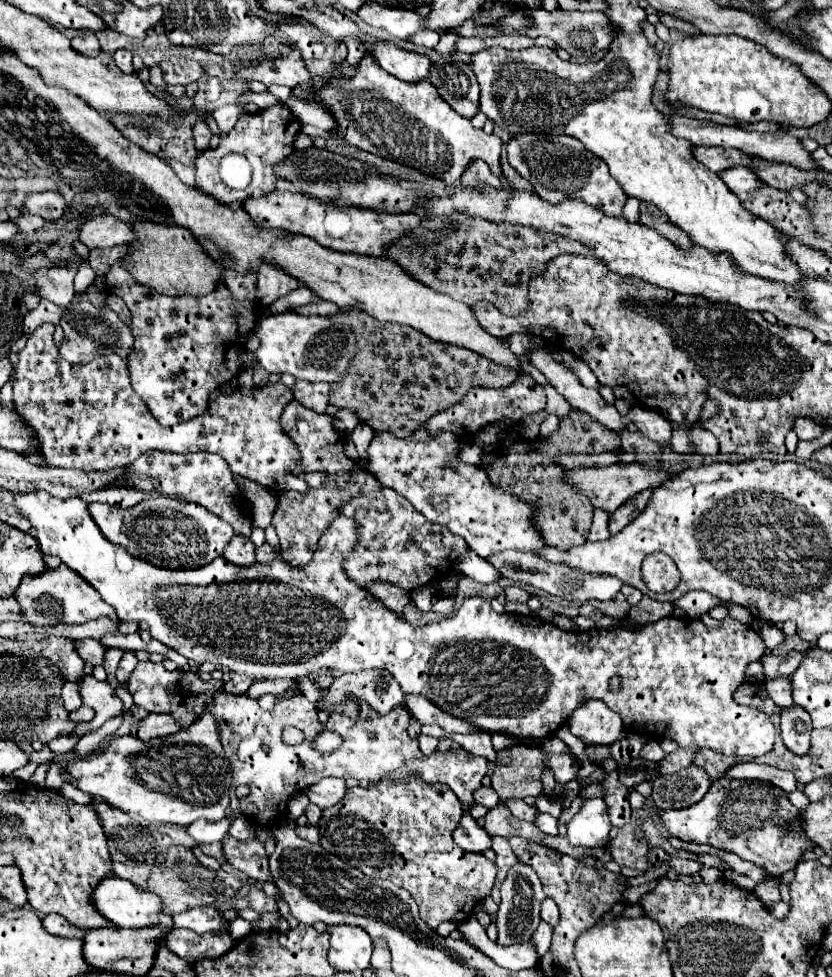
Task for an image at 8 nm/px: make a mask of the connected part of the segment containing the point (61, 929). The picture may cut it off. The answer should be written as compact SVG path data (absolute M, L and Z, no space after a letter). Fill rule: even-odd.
M46 915L46 917L42 919L42 923L44 923L44 929L46 929L48 933L52 933L52 935L58 935L58 937L74 937L74 939L82 939L82 937L84 937L84 931L82 931L82 929L70 925L70 923L68 923L64 917L60 917L60 915Z

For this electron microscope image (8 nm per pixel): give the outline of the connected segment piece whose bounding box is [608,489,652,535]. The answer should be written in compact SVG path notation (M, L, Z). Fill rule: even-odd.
M646 489L646 491L638 493L636 497L630 497L620 509L616 509L616 511L610 515L610 523L608 523L610 533L616 535L616 533L620 533L628 523L632 523L632 521L646 509L650 497L652 497L652 489Z

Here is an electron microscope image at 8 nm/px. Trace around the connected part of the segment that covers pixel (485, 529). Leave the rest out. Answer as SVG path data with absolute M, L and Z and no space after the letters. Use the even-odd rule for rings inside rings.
M424 425L416 427L414 433L404 439L390 431L374 431L374 439L368 447L368 473L410 501L430 523L448 527L454 535L462 537L468 547L482 557L506 549L540 549L544 541L536 529L532 529L532 505L516 501L510 493L492 487L484 469L462 463L458 445L460 439L454 433L440 431L430 435Z

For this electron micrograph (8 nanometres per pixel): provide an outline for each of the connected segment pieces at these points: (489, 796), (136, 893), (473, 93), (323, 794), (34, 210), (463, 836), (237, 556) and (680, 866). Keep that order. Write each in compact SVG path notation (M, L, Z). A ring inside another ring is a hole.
M480 787L480 789L474 791L474 803L478 803L478 805L484 805L484 807L490 809L498 801L500 799L498 799L498 795L496 795L496 791L492 787Z
M106 877L92 895L96 909L122 929L156 927L162 913L160 897L120 877Z
M426 53L432 61L430 67L430 83L438 89L438 95L462 117L472 119L480 111L480 85L476 81L476 75L472 71L470 63L458 61L454 55L442 55L442 53Z
M324 777L316 785L306 789L306 795L310 797L310 803L326 809L336 805L346 793L346 781L338 777Z
M54 191L28 193L24 207L32 215L40 215L46 221L54 221L54 219L60 219L64 213L64 197Z
M462 815L462 821L454 831L454 841L470 853L482 853L490 849L490 835L478 827L470 815Z
M236 535L236 537L232 537L232 541L228 543L228 549L224 549L222 555L224 555L224 559L228 559L236 565L252 565L256 561L254 551L256 551L256 547L248 537Z
M672 855L672 857L668 859L668 863L670 863L670 867L672 867L678 875L688 875L688 877L700 873L700 869L702 869L702 863L700 863L700 861L686 859L686 857L676 857L676 855Z

